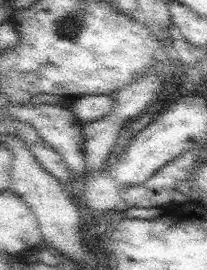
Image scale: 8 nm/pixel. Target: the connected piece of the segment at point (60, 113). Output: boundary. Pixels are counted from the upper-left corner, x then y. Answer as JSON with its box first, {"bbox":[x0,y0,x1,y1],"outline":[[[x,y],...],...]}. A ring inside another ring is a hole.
{"bbox":[26,103,86,177],"outline":[[[39,103],[28,109],[26,120],[35,127],[41,139],[57,151],[73,177],[84,177],[86,174],[85,155],[83,154],[83,124],[69,105]]]}

